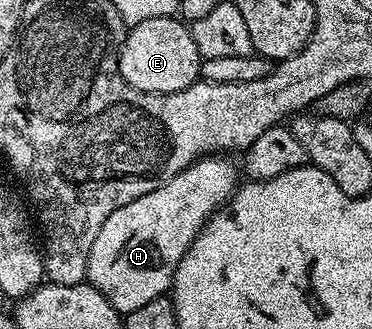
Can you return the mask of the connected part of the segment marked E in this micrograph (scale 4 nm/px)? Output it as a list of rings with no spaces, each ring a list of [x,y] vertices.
[[[164,16],[147,18],[147,22],[134,24],[126,31],[119,54],[119,70],[135,90],[171,94],[197,83],[202,61],[192,31],[177,16]]]

